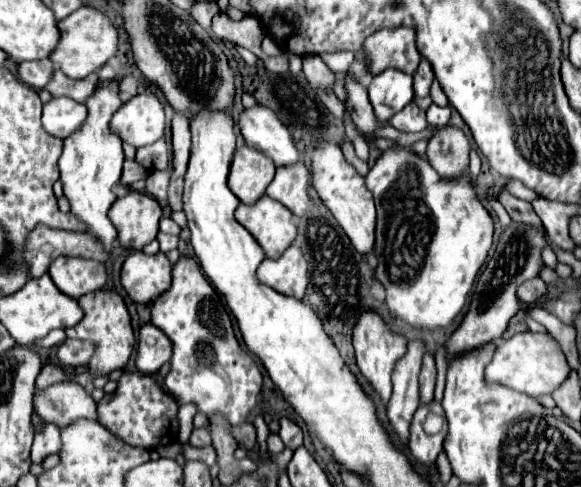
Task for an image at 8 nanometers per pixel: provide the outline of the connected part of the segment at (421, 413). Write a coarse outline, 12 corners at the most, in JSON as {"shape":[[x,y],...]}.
{"shape":[[440,404],[420,406],[410,426],[408,450],[418,464],[436,462],[446,438],[446,426],[430,436],[422,424]]}

